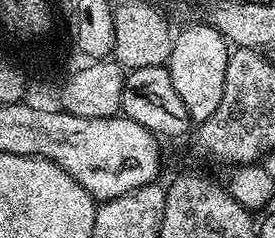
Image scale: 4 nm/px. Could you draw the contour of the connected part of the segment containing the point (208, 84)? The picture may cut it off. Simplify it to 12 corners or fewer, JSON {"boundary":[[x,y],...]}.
{"boundary":[[208,22],[176,33],[171,82],[189,119],[211,118],[229,41]]}

